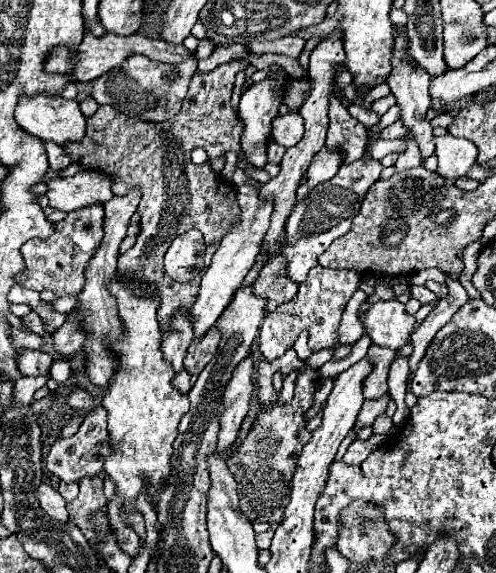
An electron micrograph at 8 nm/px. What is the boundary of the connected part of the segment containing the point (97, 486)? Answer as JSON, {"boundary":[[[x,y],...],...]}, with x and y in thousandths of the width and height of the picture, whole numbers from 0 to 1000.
{"boundary":[[[206,832],[165,836],[157,846],[161,846],[161,860],[149,874],[137,878],[137,892],[141,892],[141,906],[161,920],[169,937],[177,944],[185,944],[185,941],[194,941],[194,927],[190,927],[177,899],[190,888],[214,888],[214,867],[206,860]]]}

